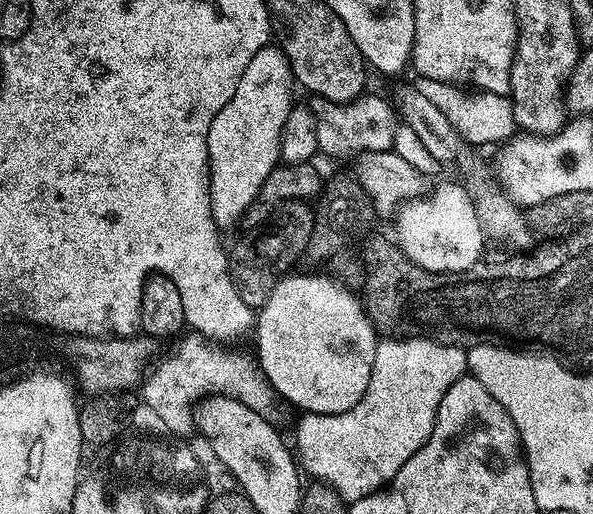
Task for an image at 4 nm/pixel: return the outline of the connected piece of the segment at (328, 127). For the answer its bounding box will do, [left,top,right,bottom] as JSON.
[307,94,399,159]

